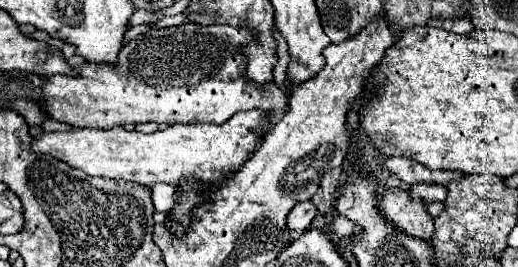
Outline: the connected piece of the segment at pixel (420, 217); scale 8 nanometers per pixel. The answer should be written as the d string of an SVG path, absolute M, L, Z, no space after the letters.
M408 186L384 188L382 212L392 224L410 236L430 240L434 234L434 218L428 214L424 200L414 200Z

